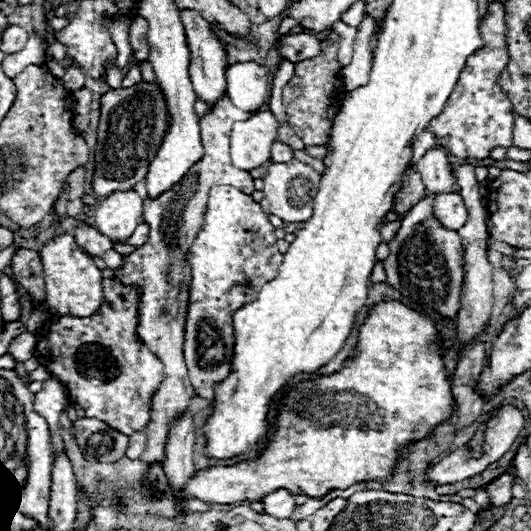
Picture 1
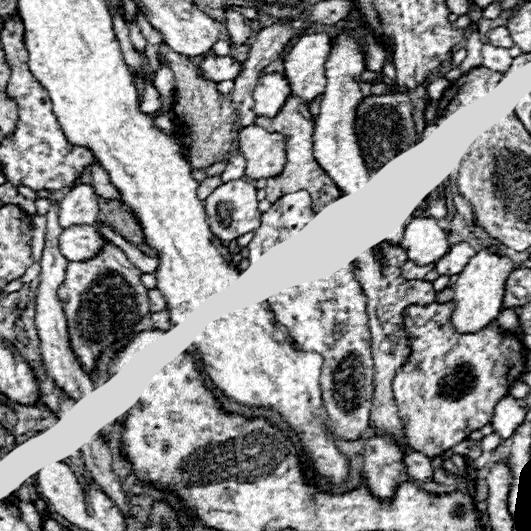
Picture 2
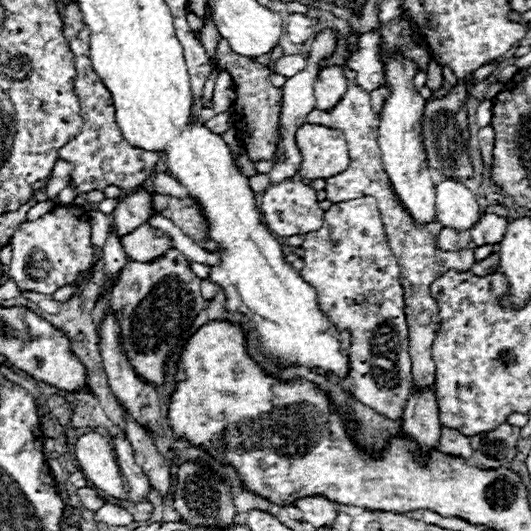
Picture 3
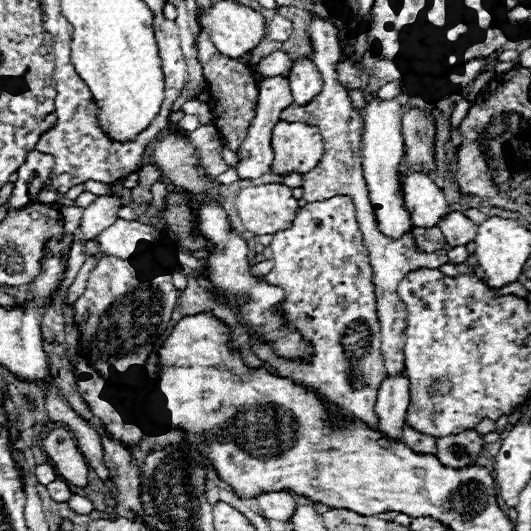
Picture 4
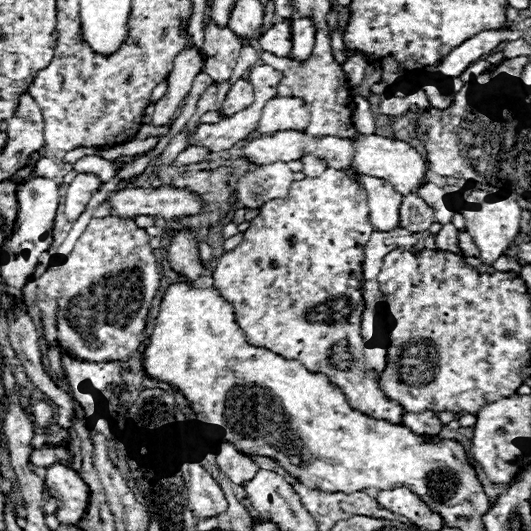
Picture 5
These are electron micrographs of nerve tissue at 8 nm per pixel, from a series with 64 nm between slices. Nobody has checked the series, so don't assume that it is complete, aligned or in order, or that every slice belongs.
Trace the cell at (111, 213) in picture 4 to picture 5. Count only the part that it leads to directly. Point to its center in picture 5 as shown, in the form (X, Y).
(80, 192)

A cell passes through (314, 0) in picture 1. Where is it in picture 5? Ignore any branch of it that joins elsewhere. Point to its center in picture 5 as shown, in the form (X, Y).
(246, 19)

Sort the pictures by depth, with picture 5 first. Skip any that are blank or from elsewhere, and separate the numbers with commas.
5, 4, 3, 2, 1

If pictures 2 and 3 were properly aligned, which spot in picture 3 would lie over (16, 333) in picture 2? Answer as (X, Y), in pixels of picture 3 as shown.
(77, 332)

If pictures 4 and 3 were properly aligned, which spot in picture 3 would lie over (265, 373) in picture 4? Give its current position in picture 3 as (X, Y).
(294, 374)

